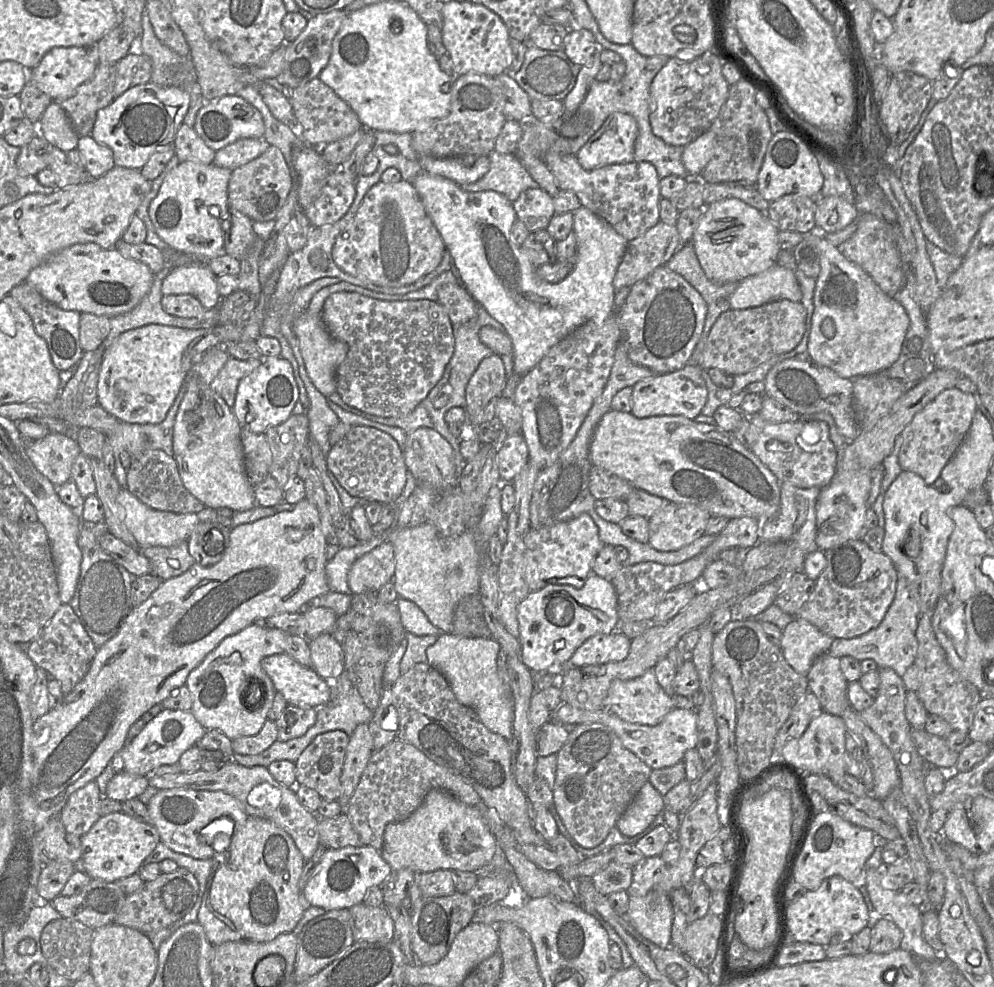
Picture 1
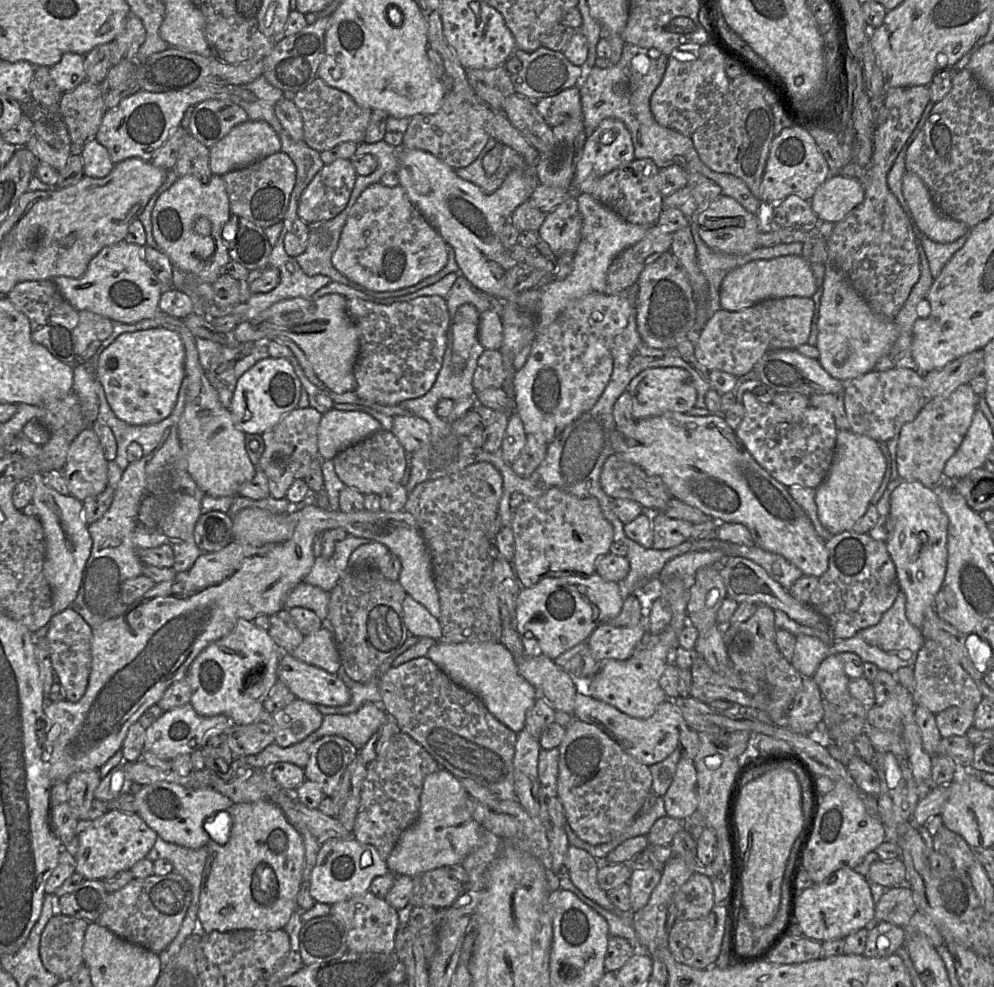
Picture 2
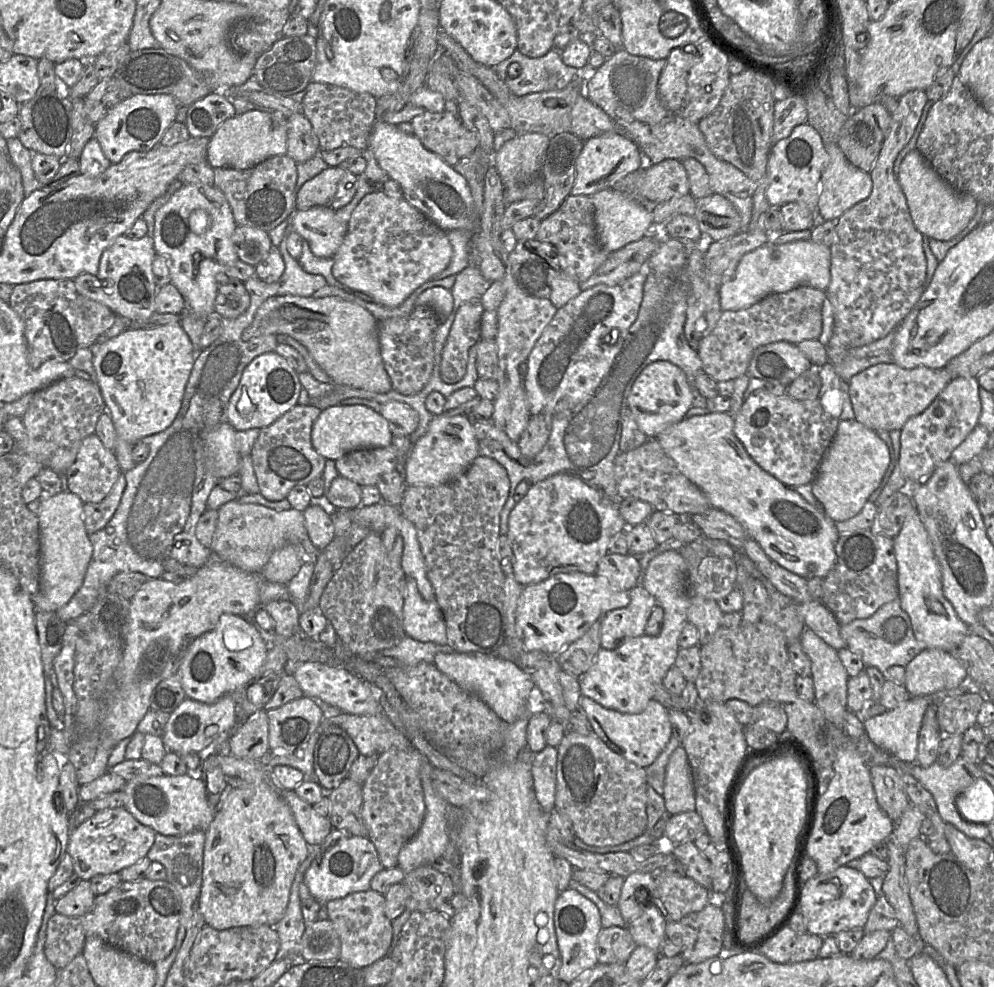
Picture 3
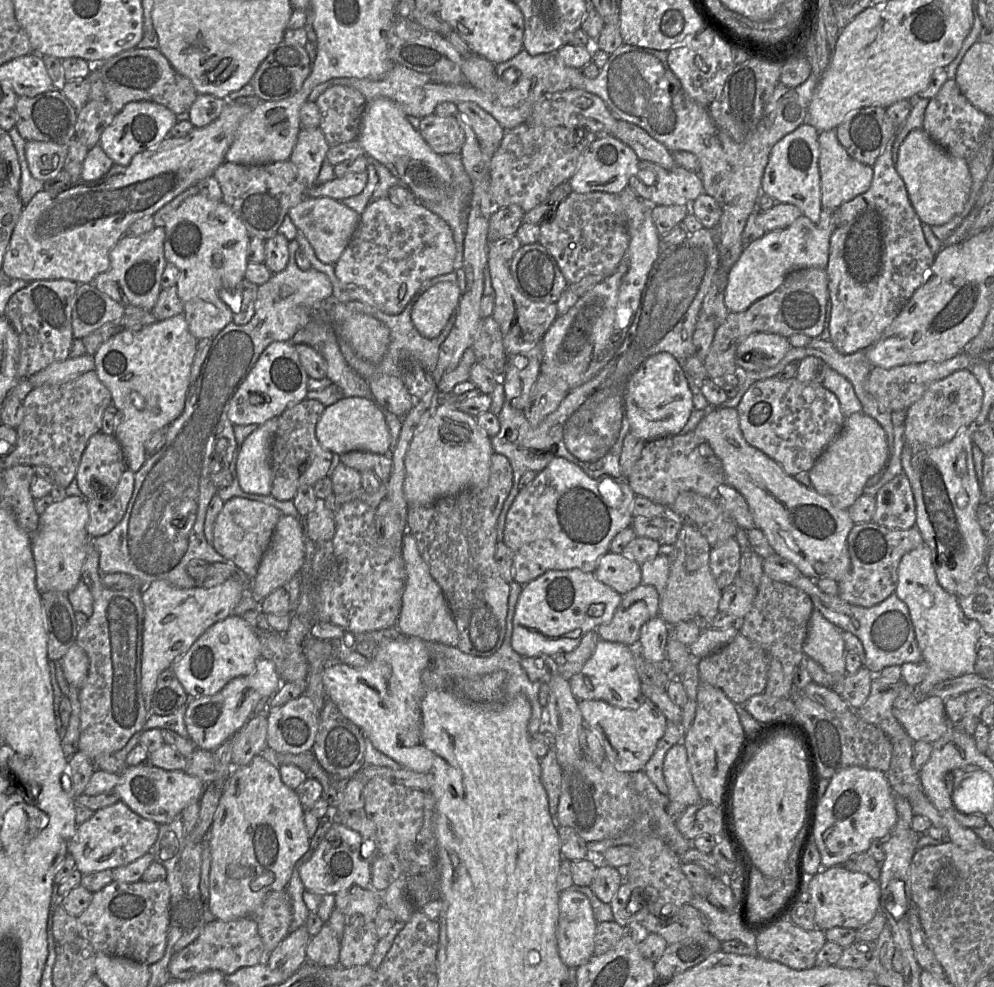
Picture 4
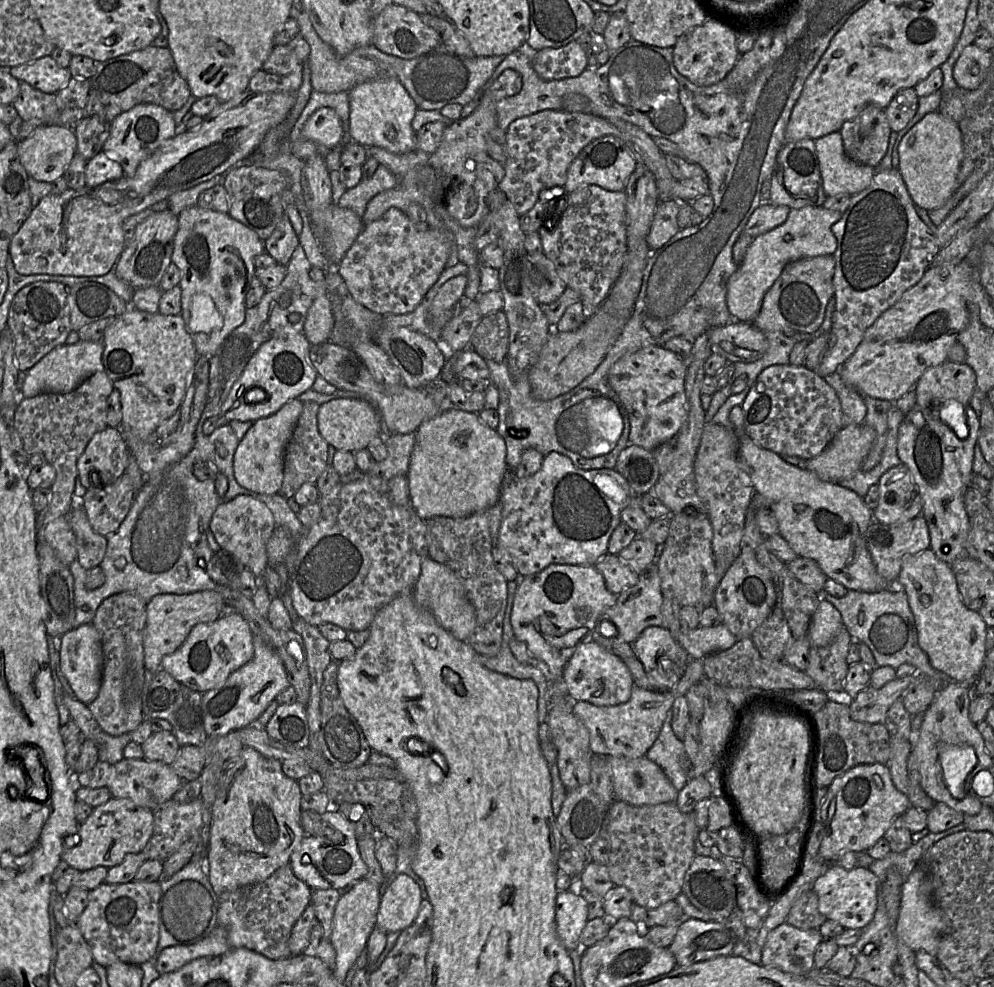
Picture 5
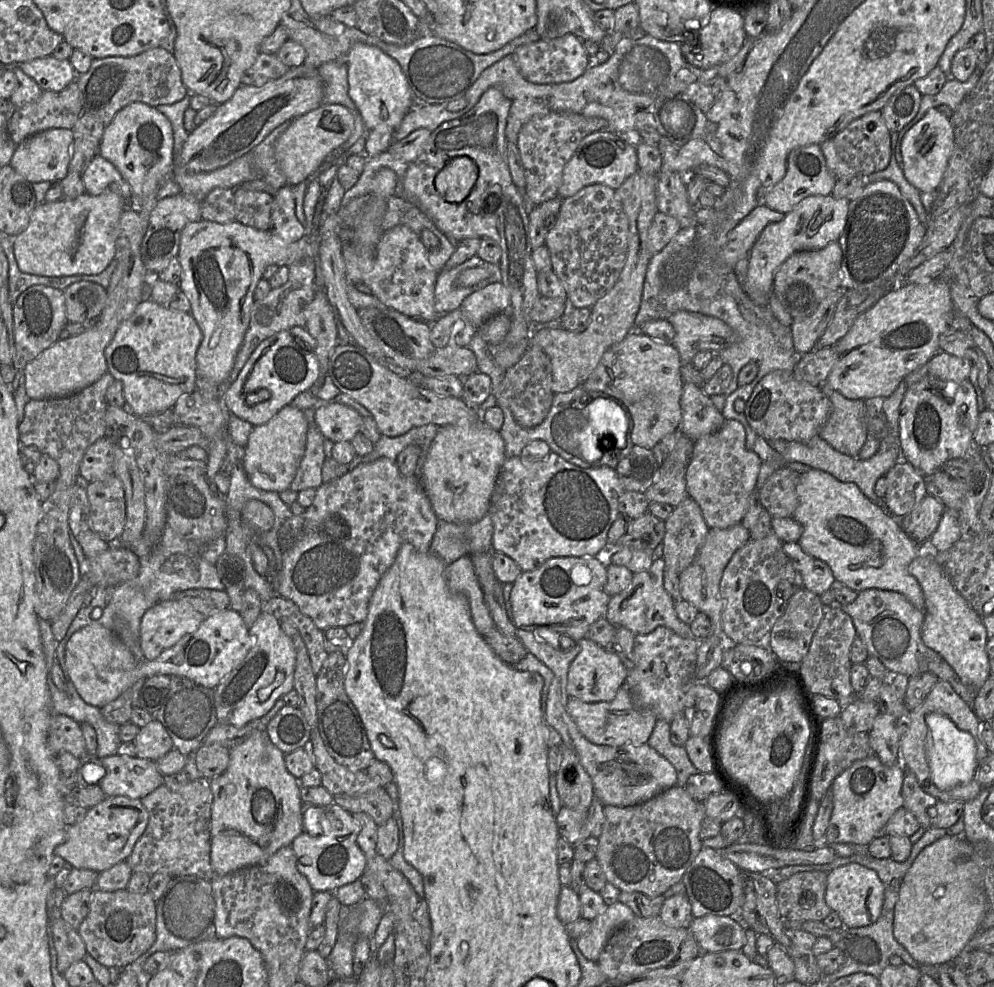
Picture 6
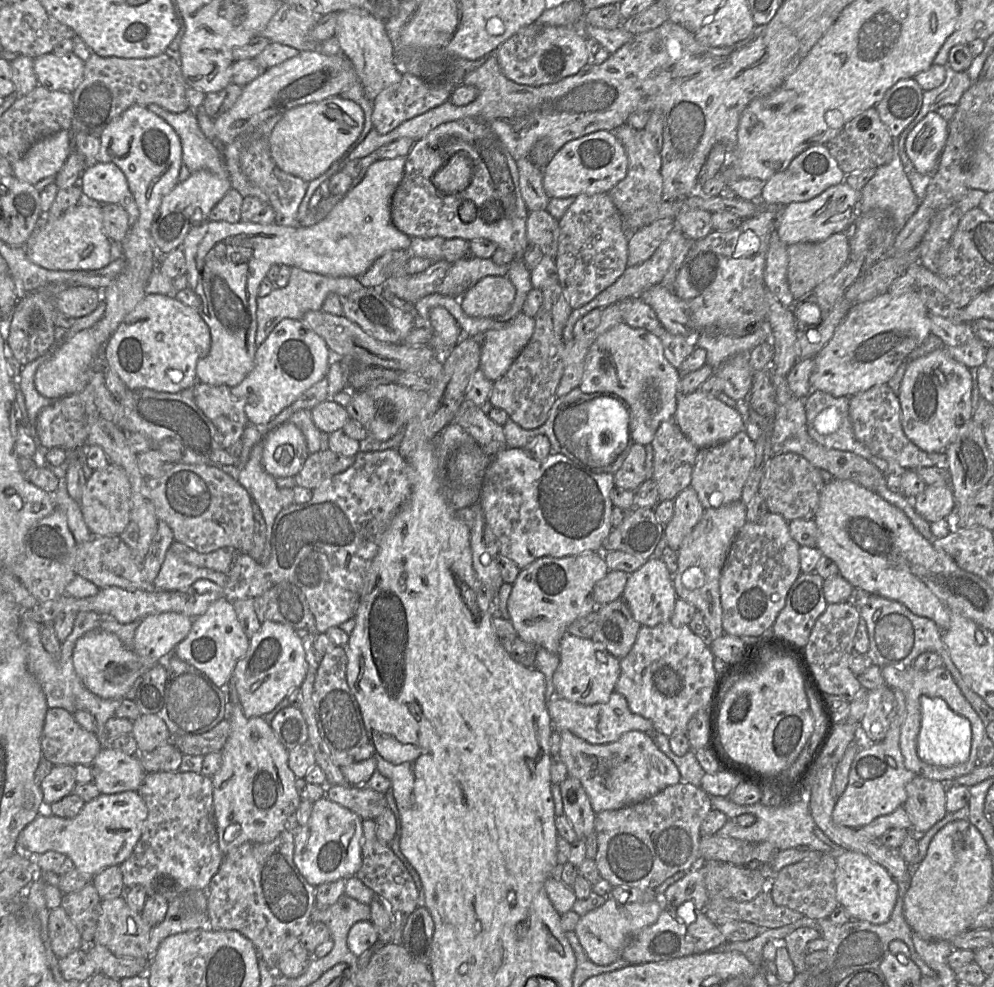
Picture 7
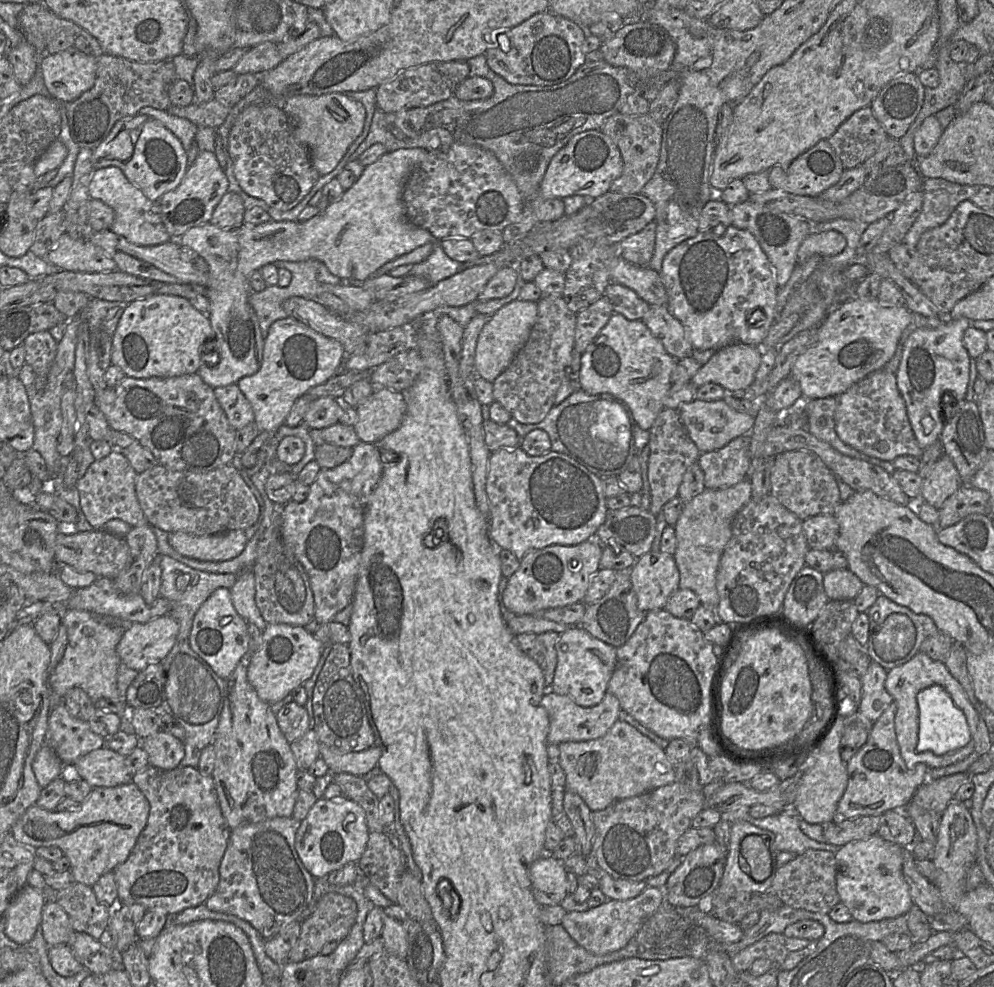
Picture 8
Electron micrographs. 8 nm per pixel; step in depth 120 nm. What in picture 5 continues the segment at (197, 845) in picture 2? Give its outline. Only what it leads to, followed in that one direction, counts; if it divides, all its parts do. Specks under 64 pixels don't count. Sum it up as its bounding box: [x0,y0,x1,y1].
[106,758,183,811]

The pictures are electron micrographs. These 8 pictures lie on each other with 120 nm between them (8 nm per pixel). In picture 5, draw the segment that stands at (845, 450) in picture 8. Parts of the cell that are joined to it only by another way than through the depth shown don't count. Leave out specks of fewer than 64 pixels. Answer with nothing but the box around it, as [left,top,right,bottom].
[824,372,866,427]

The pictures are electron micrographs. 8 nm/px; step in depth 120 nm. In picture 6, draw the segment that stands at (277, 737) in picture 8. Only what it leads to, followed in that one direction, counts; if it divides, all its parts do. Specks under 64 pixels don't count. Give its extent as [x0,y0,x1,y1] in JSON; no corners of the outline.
[210,727,303,875]

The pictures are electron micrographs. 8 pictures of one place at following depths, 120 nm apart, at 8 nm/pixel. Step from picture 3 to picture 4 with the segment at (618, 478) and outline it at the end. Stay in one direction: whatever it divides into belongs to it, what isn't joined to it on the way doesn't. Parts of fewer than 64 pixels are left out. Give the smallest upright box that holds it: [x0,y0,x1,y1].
[625,431,755,530]

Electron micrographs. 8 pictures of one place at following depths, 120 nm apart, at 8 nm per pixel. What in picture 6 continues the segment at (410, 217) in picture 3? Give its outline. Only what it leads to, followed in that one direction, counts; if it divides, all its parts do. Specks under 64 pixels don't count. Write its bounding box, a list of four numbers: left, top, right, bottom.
[364,225,440,323]

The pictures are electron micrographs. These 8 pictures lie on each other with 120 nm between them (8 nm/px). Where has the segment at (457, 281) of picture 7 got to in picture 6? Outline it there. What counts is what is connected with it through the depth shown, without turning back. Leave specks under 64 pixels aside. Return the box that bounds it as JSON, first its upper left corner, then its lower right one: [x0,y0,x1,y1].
[434,255,484,315]

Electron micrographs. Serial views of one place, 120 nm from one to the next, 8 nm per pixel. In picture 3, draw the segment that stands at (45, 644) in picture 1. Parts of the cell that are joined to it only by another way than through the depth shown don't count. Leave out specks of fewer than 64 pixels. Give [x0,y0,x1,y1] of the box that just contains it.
[53,621,81,716]

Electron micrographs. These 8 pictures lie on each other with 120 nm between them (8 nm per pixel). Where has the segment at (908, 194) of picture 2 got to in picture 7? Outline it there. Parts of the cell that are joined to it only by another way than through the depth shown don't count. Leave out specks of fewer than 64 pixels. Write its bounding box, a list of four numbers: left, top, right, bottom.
[905,111,948,175]

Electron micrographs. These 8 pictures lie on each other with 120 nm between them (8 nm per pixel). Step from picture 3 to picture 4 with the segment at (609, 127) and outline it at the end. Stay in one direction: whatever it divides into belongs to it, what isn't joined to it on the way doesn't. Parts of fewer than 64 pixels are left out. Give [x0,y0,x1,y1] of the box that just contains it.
[614,119,676,170]

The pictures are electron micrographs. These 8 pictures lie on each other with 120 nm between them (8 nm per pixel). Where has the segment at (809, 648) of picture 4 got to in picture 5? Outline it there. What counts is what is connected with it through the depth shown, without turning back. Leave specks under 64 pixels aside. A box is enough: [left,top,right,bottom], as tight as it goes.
[808,601,844,647]

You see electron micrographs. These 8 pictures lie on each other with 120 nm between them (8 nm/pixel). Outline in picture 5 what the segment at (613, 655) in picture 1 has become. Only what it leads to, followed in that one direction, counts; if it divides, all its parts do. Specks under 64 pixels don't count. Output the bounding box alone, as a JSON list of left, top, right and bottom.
[600,563,665,644]

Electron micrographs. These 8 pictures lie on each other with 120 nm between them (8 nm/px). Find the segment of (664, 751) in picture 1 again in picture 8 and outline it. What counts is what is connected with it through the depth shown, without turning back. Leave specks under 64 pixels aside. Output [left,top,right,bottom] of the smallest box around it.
[541,691,621,745]

